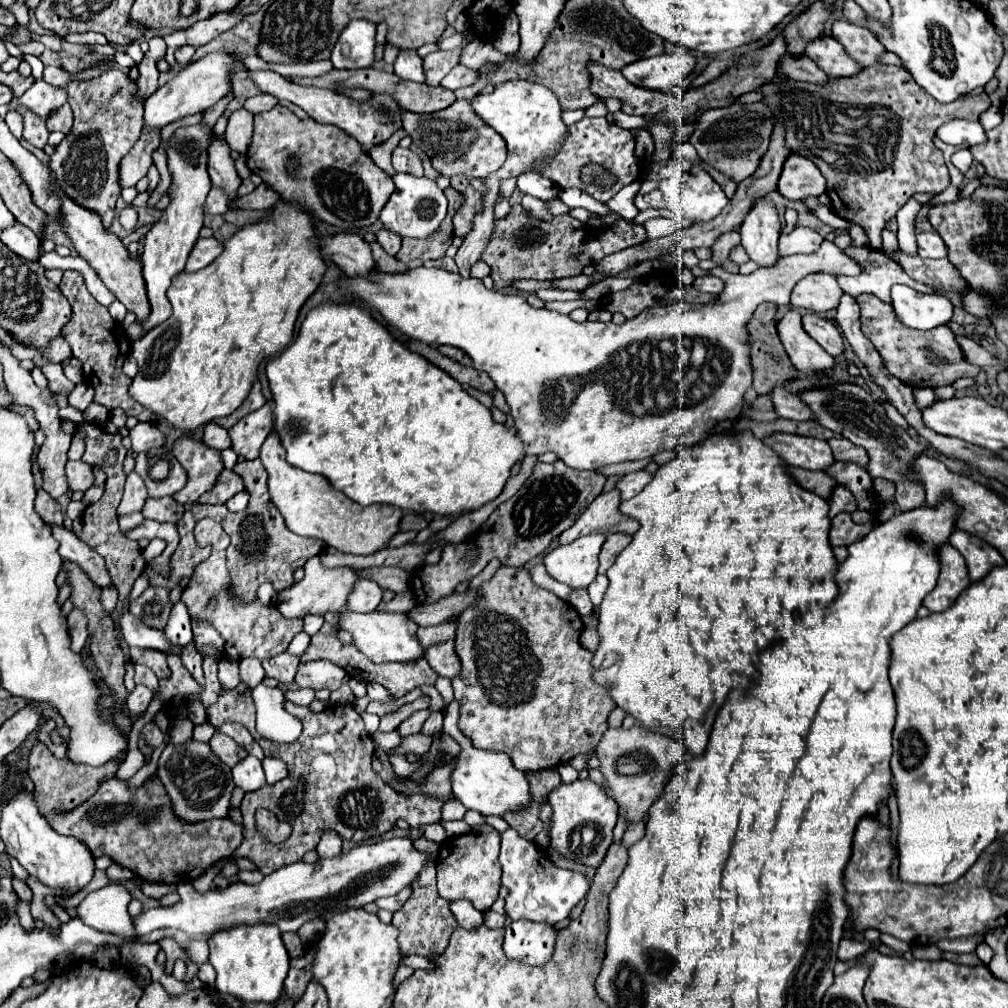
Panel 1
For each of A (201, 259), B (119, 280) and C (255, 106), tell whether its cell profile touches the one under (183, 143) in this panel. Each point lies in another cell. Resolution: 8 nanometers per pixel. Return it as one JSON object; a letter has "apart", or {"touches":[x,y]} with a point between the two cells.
{"A":{"touches":[189,253]},"B":{"touches":[145,290]},"C":"apart"}

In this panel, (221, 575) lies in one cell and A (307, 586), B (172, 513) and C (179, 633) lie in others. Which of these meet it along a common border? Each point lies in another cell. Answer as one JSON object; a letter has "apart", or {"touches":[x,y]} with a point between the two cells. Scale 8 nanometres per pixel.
{"A":{"touches":[285,615]},"B":"apart","C":{"touches":[186,607]}}

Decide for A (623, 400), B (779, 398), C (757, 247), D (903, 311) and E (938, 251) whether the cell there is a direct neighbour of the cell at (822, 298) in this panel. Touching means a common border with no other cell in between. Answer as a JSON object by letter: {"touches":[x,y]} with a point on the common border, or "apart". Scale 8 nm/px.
{"A":{"touches":[804,278]},"B":"apart","C":"apart","D":"apart","E":"apart"}

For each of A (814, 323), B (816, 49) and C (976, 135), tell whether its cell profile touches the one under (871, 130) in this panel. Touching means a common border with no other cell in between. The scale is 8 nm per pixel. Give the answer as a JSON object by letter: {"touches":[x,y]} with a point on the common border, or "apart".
{"A":"apart","B":{"touches":[848,76]},"C":{"touches":[944,123]}}

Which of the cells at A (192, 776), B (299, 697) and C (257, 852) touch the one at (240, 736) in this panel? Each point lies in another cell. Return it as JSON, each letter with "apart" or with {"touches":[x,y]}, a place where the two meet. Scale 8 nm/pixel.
{"A":"apart","B":"apart","C":{"touches":[248,731]}}

